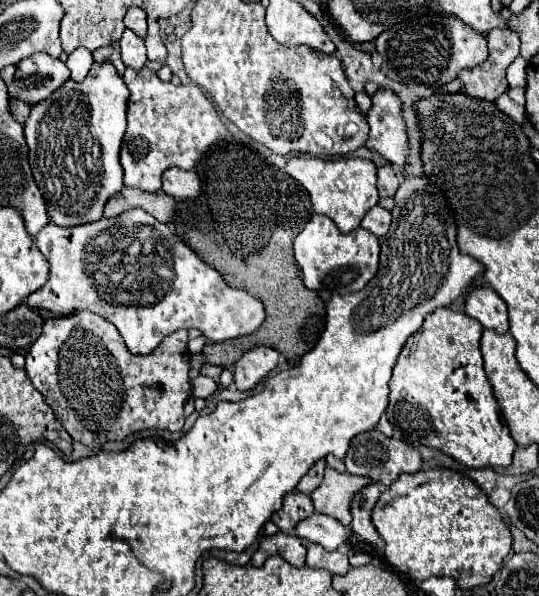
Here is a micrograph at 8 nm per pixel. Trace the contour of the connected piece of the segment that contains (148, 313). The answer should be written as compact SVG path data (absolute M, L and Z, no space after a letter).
M132 209L130 213L122 213L122 217L102 219L74 229L62 229L48 223L36 235L36 245L48 259L50 273L46 285L26 297L26 305L32 309L46 309L56 315L92 311L116 325L128 351L134 355L152 353L158 343L176 329L200 329L210 341L226 341L250 335L264 321L264 305L258 299L242 289L230 289L218 271L210 271L210 267L192 253L192 249L182 243L168 225L156 221L146 211Z

